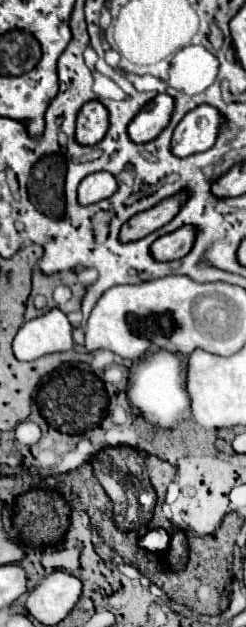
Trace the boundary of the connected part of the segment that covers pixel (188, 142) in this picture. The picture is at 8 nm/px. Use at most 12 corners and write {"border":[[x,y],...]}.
{"border":[[200,105],[176,125],[176,157],[206,151],[222,123],[212,105]]}

